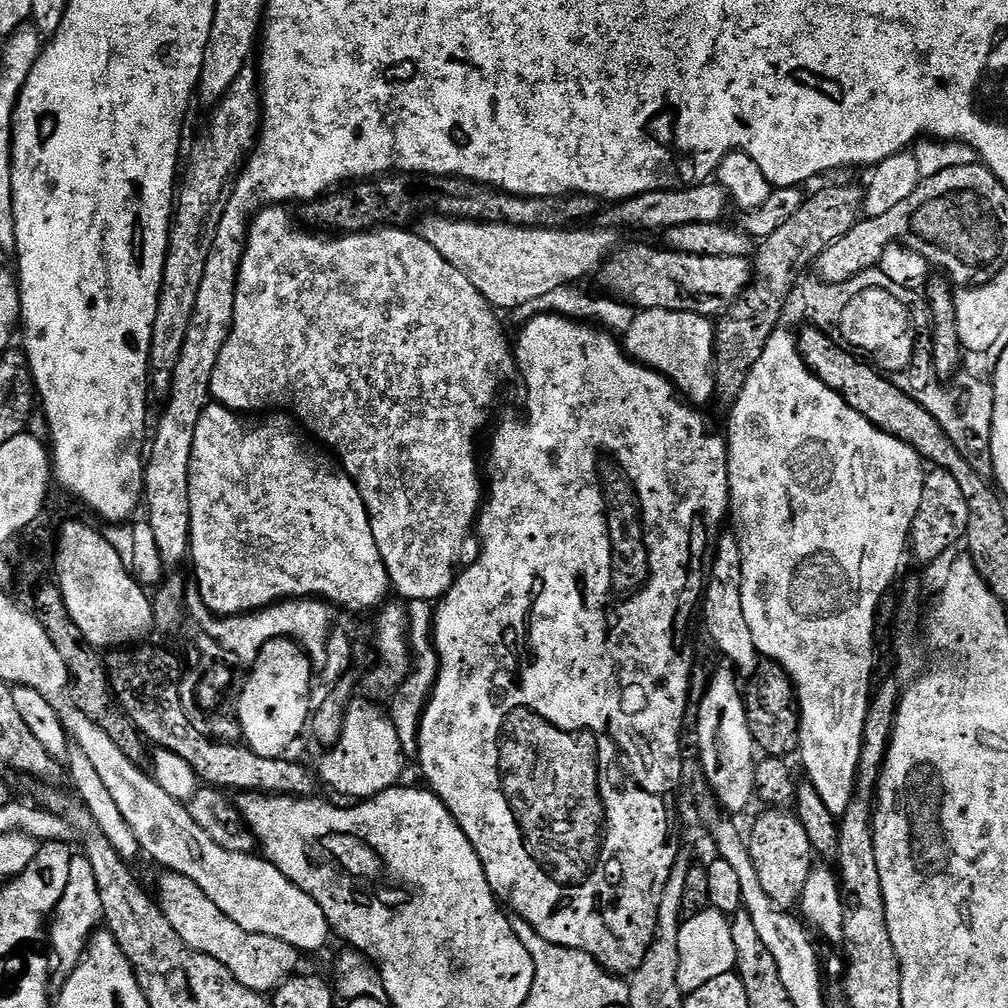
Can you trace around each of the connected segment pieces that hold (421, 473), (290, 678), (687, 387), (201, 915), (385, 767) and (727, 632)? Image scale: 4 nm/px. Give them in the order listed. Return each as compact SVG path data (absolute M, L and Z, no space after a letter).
M265 206L259 212L264 218L253 219L248 230L248 249L244 252L236 279L232 333L214 366L211 399L241 414L252 414L257 411L255 408L264 408L260 410L283 410L295 416L321 445L335 453L344 471L356 483L368 511L370 530L374 530L374 542L378 542L378 554L382 554L382 562L388 571L388 583L395 595L408 602L439 601L451 590L458 570L478 555L474 529L482 507L482 464L476 461L476 439L488 424L488 411L500 387L518 372L514 348L500 329L497 309L474 288L462 270L451 265L430 242L415 231L407 232L404 226L381 226L366 232L336 234L328 238L332 240L323 240L296 228L297 221L286 218L287 207Z
M271 640L262 646L260 657L251 665L248 681L240 692L240 705L236 712L240 715L240 728L244 731L243 739L247 747L253 748L262 758L281 759L284 752L299 738L310 724L310 709L308 710L308 695L312 692L312 664L307 652L295 640Z
M645 308L637 311L633 325L622 336L622 343L633 360L663 373L676 385L676 391L693 405L704 406L708 399L711 401L715 397L716 329L709 317L699 316L696 312L675 312L669 308Z
M165 871L160 880L160 896L158 892L158 903L160 909L166 914L170 926L195 952L206 954L210 958L218 958L242 986L261 994L275 993L276 989L288 979L289 976L297 975L302 959L300 949L282 942L273 936L266 934L254 934L242 930L238 922L226 918L206 894L190 878L186 878L177 872Z
M365 698L353 699L344 714L339 739L325 752L328 753L318 767L319 775L328 779L334 791L353 796L353 801L371 800L387 788L395 788L401 783L406 755L391 715L378 703Z
M723 533L716 542L714 559L710 564L710 575L706 580L706 599L702 604L702 616L708 623L708 632L714 643L720 646L721 652L730 660L731 667L735 668L741 677L750 678L762 663L760 652L756 649L754 634L750 634L750 625L746 622L746 613L742 610L742 550L737 533Z

